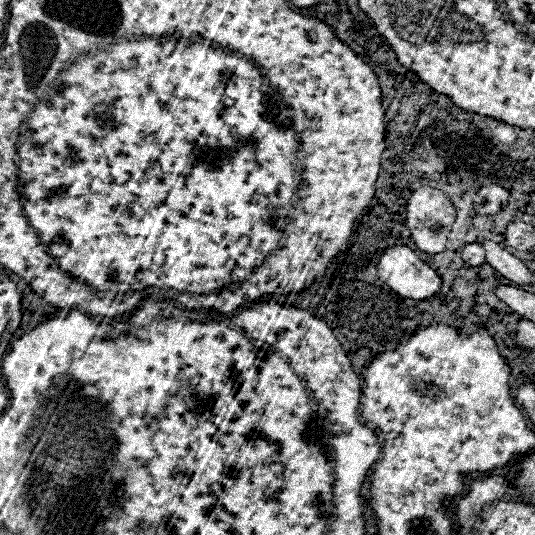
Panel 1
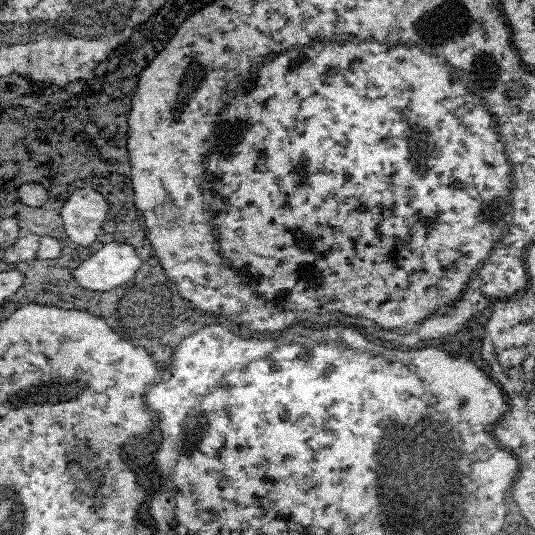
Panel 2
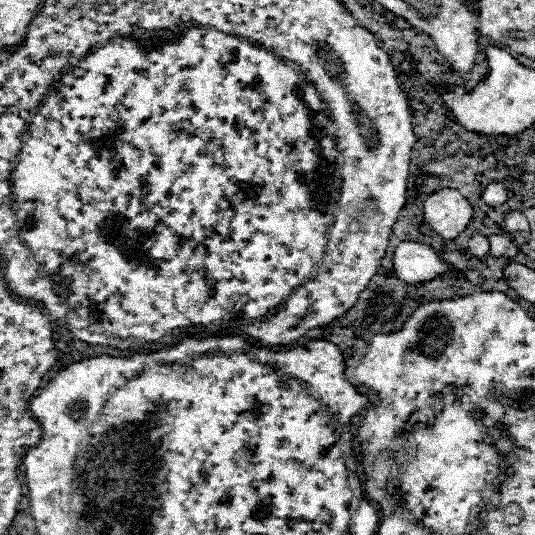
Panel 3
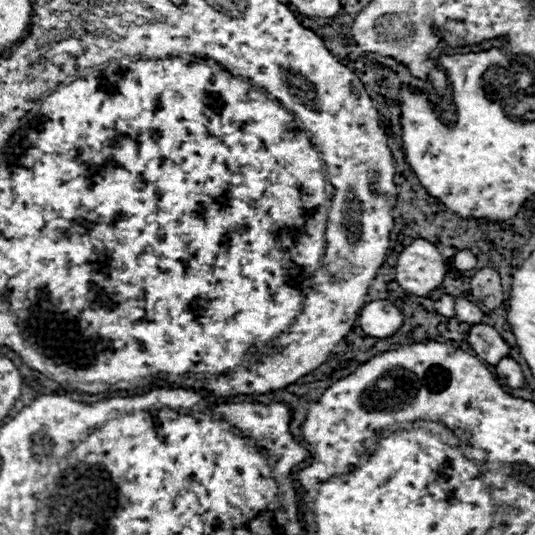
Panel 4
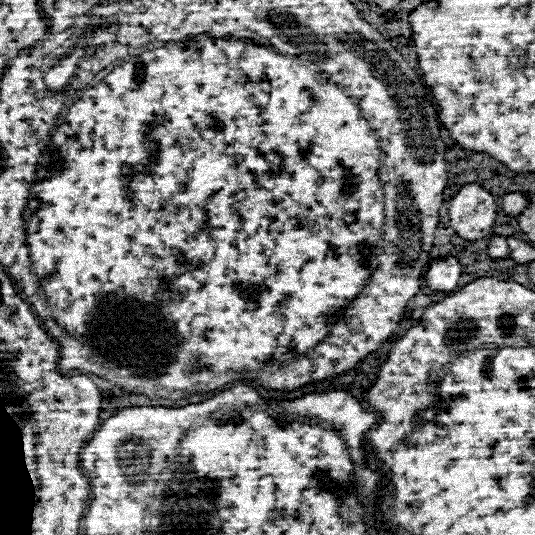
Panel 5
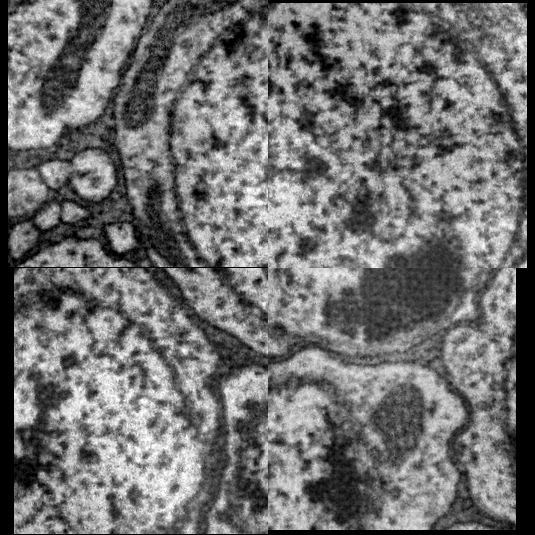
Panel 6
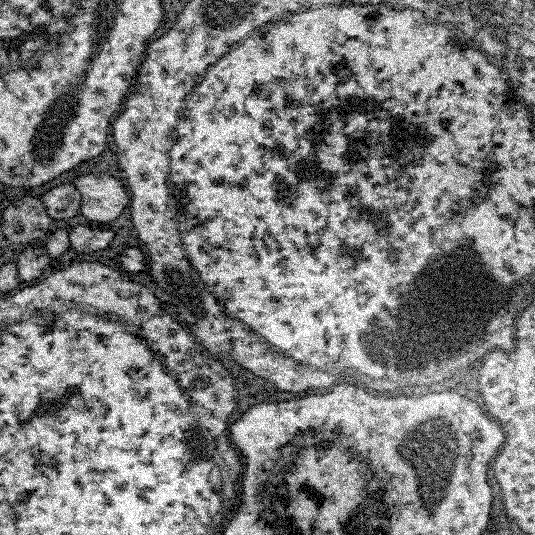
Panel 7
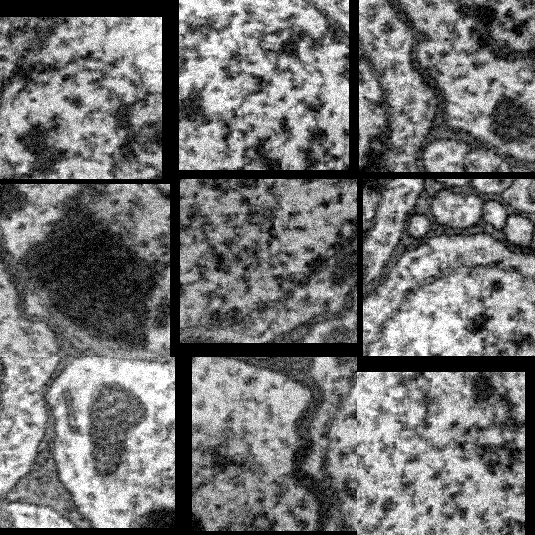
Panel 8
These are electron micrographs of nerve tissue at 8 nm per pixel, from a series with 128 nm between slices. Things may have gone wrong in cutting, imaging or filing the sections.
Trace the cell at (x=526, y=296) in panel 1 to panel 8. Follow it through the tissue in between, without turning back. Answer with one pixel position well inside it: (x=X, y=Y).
(x=520, y=231)

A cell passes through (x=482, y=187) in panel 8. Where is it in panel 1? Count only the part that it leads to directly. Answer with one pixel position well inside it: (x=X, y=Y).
(x=492, y=199)

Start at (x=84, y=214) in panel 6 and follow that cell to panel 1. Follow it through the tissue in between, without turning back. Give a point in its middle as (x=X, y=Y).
(x=473, y=255)

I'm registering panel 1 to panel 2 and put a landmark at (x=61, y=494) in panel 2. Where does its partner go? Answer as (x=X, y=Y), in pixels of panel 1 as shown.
(x=433, y=497)

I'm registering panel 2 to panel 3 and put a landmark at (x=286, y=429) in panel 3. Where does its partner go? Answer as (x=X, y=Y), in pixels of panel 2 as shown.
(x=248, y=429)

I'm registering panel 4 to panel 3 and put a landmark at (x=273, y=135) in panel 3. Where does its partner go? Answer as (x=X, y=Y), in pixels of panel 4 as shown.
(x=255, y=181)

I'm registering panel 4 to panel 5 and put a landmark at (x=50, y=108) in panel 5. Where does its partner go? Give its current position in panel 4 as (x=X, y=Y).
(x=15, y=98)

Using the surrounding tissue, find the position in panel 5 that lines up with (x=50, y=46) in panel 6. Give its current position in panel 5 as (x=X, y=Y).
(x=506, y=79)

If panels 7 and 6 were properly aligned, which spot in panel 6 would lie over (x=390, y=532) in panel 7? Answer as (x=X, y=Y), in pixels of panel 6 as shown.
(x=351, y=508)

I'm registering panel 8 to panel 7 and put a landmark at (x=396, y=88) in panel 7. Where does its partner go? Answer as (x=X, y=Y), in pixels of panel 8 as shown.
(x=140, y=69)

